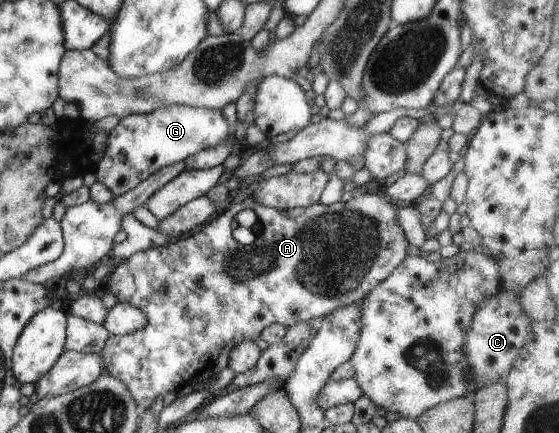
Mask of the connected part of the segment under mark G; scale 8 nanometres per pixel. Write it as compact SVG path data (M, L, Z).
M171 104L149 113L126 115L108 133L101 161L92 171L115 197L168 165L185 161L200 150L221 145L231 138L231 126L221 109Z

